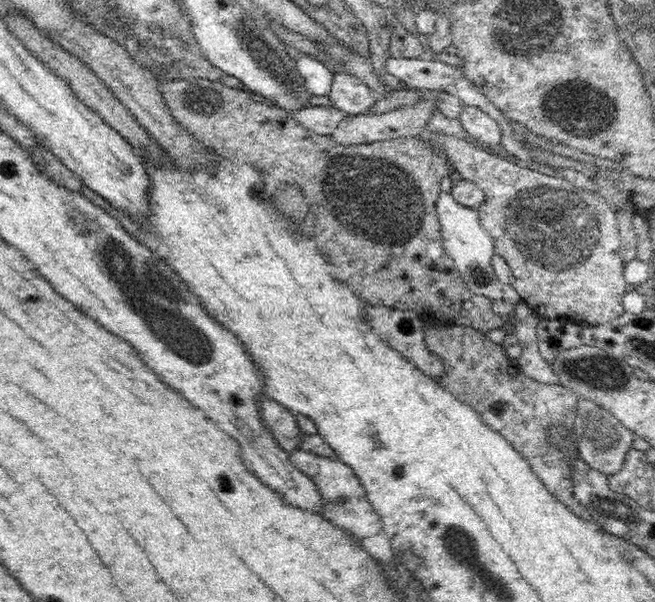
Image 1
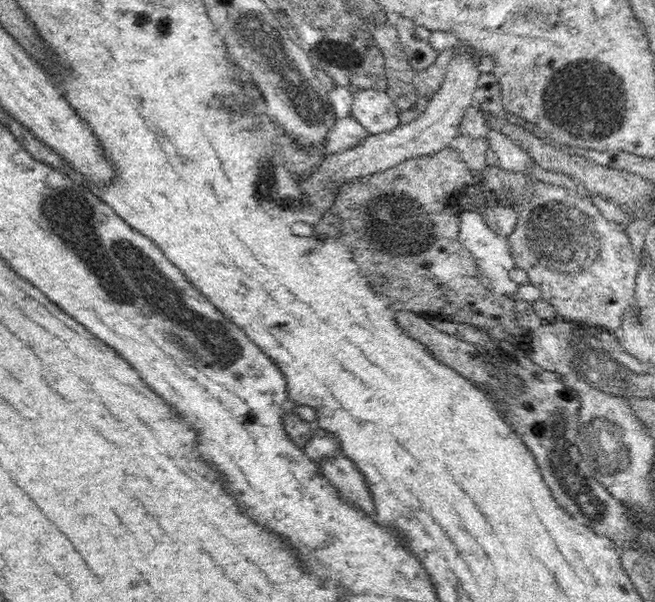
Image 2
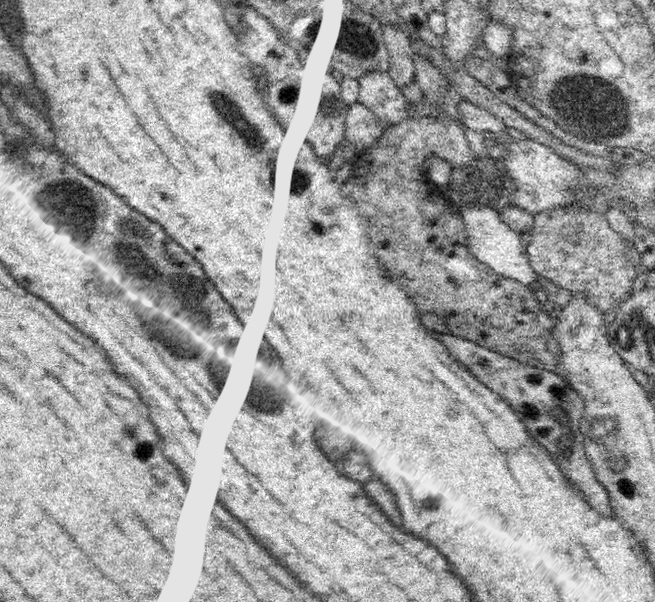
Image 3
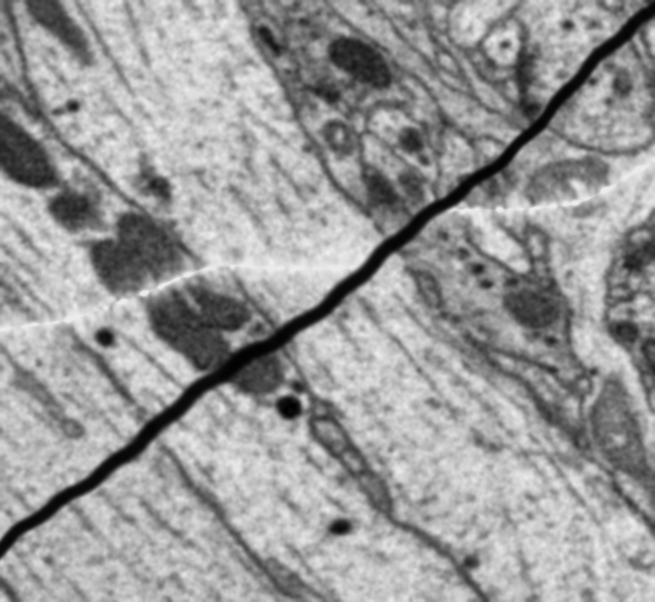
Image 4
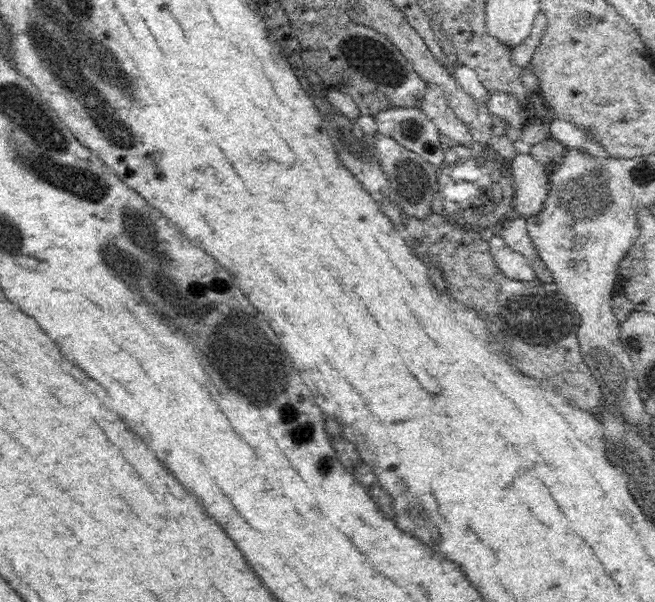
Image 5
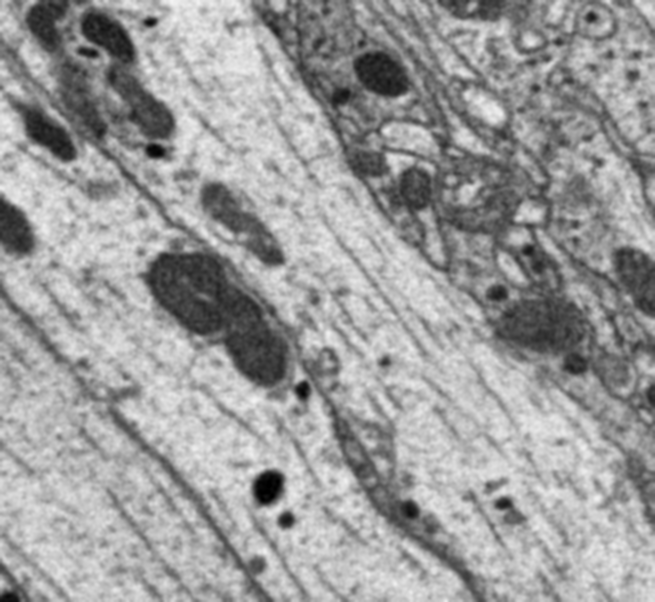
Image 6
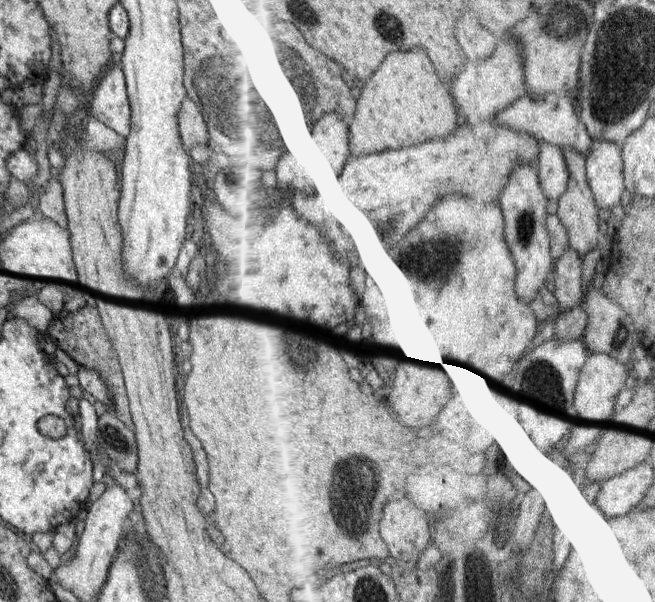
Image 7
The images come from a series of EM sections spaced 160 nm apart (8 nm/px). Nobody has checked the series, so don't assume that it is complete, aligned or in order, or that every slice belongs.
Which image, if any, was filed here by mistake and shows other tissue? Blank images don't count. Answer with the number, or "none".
7

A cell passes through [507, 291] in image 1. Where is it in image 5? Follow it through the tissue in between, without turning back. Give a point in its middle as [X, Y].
[514, 264]

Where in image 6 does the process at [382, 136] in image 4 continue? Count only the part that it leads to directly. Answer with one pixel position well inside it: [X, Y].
[410, 136]

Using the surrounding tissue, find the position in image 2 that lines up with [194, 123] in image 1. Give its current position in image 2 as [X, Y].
[193, 125]

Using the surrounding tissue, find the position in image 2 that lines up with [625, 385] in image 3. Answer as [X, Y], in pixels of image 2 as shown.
[629, 387]

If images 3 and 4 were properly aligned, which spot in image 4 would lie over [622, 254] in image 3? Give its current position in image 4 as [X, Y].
[607, 249]

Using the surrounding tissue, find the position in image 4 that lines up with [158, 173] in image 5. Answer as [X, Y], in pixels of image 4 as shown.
[158, 181]

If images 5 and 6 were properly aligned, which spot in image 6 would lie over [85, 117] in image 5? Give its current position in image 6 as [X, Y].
[95, 120]

